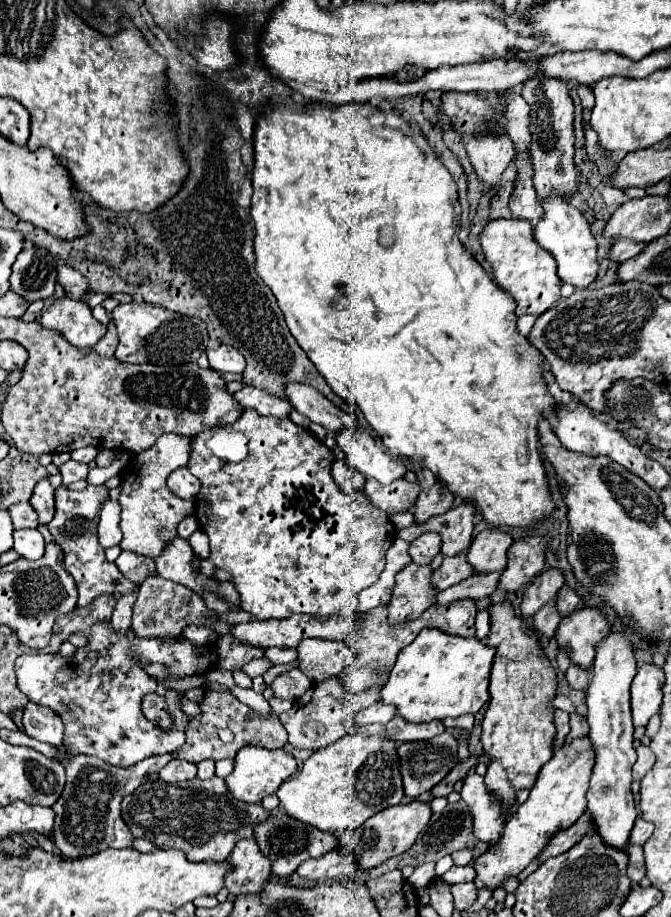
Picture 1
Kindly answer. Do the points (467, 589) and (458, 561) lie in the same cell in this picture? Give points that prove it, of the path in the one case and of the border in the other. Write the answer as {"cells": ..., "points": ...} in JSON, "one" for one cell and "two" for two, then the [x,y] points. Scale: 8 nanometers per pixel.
{"cells":"two","points":[[436,591],[446,590],[447,588],[454,586],[455,584],[461,583],[463,580],[465,580],[465,578],[472,576],[474,573]]}

